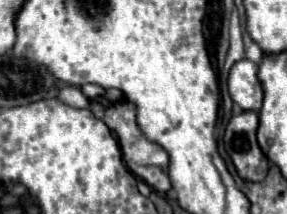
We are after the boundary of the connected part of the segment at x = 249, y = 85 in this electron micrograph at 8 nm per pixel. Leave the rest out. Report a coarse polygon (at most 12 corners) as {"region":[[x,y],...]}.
{"region":[[238,61],[228,91],[240,109],[260,111],[258,65]]}

